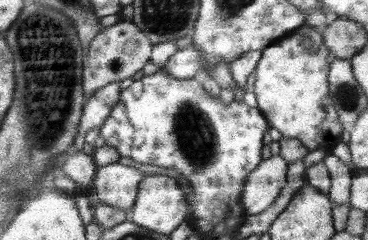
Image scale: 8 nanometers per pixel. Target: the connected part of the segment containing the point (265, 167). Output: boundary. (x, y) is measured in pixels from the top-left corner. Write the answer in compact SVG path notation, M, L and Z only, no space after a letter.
M270 155L248 175L241 199L249 216L268 210L280 197L281 190L287 185L288 166L288 161L280 155Z

